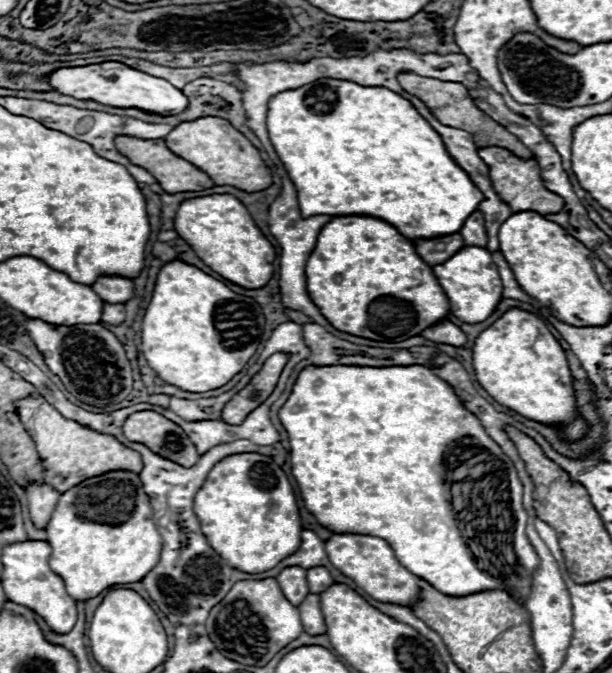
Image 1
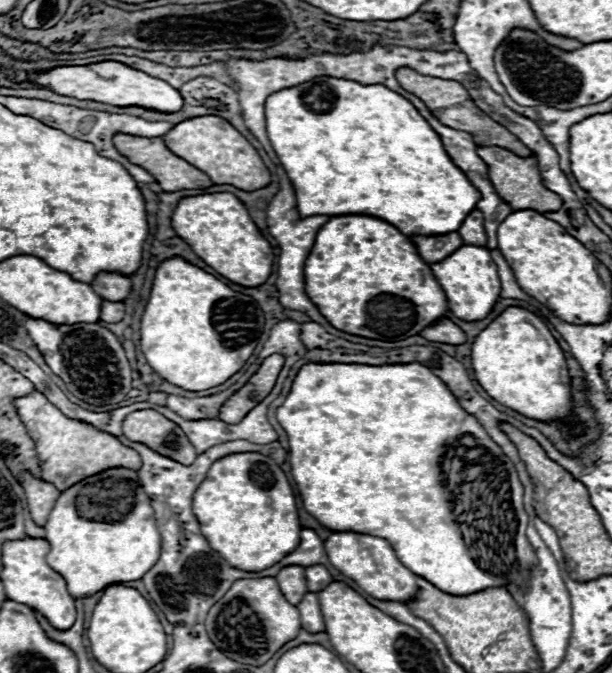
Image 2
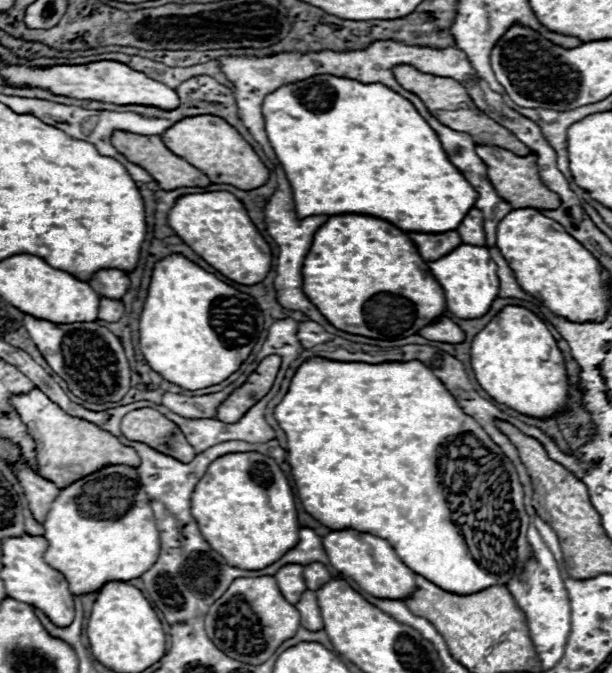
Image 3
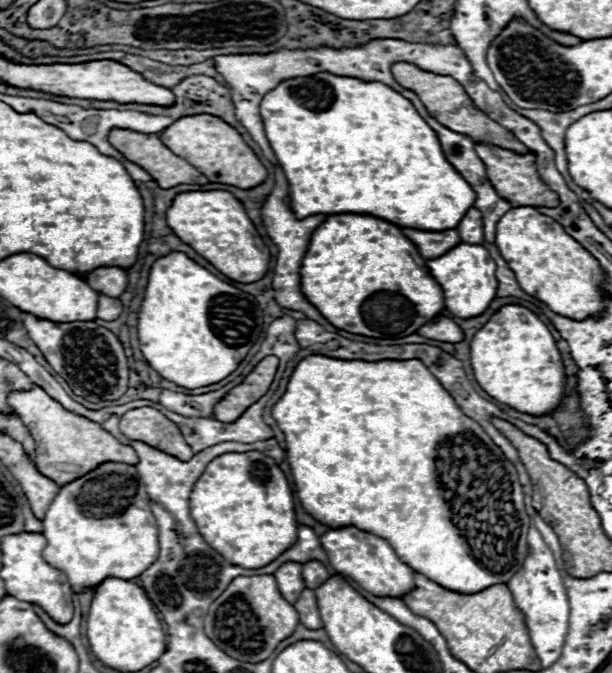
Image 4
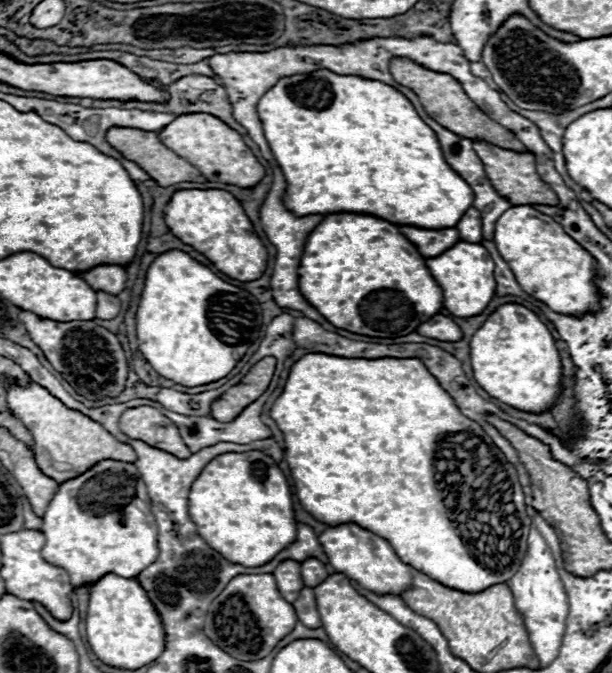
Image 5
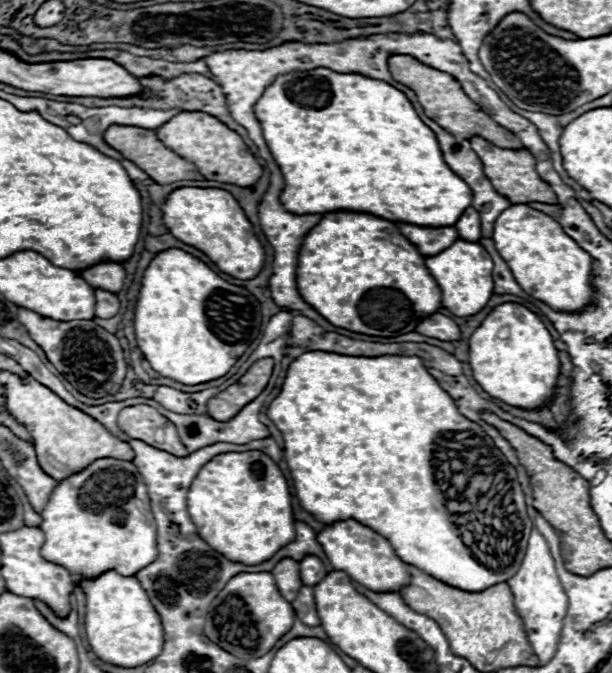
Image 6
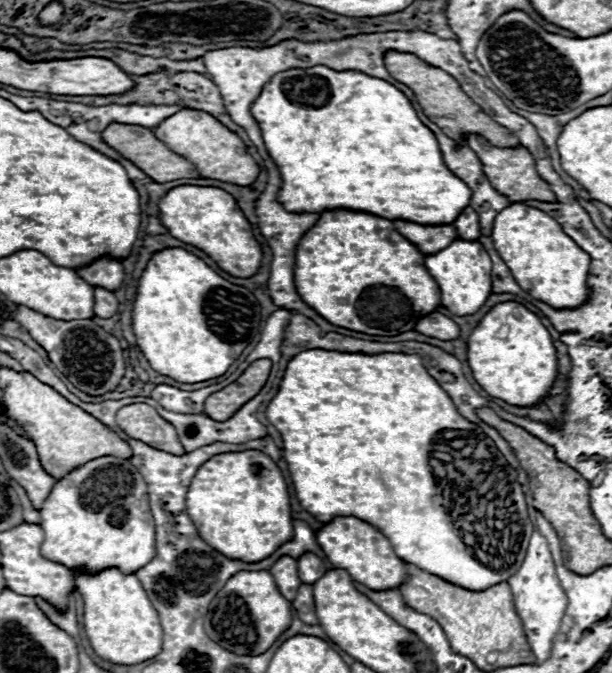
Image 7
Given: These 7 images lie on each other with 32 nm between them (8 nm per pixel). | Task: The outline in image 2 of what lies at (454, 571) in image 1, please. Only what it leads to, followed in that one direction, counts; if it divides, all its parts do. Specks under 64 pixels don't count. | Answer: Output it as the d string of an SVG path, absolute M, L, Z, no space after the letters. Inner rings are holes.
M414 362L414 364L386 364L386 366L364 366L364 364L306 364L294 378L292 390L286 396L284 404L278 408L276 418L280 426L288 434L288 458L292 466L292 476L296 480L300 498L304 500L304 508L326 528L334 532L360 532L370 536L380 536L390 542L394 548L398 560L416 576L422 576L430 584L438 586L438 590L446 594L474 594L482 592L486 588L498 588L498 586L526 586L526 582L520 582L530 572L530 566L534 566L536 554L526 538L526 526L528 526L528 514L522 504L522 484L518 480L516 468L512 460L500 450L500 446L486 434L486 430L480 426L480 422L468 414L458 398L450 392L450 388L430 372L430 368Z

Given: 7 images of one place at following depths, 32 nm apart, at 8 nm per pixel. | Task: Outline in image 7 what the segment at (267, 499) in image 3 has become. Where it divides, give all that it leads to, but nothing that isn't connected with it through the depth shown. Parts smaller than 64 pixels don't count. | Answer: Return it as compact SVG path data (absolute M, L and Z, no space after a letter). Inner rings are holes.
M258 450L226 452L204 462L188 488L186 510L204 542L248 564L268 558L294 536L288 484L276 462Z

